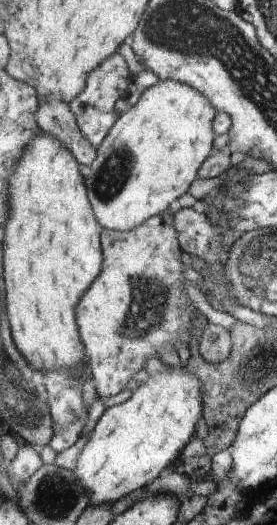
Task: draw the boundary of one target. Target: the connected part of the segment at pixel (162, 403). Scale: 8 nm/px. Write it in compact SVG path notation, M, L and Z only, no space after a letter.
M165 366L165 372L150 376L145 382L132 387L132 395L125 402L107 408L98 419L85 448L77 461L76 475L89 487L94 505L115 505L131 493L146 490L164 476L169 467L178 461L196 435L199 419L205 418L205 397L201 381L187 373L185 367L180 371Z

